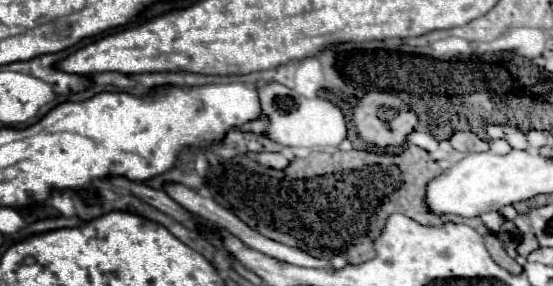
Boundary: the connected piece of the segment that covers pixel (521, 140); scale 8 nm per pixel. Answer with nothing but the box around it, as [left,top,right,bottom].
[503,125,529,151]

